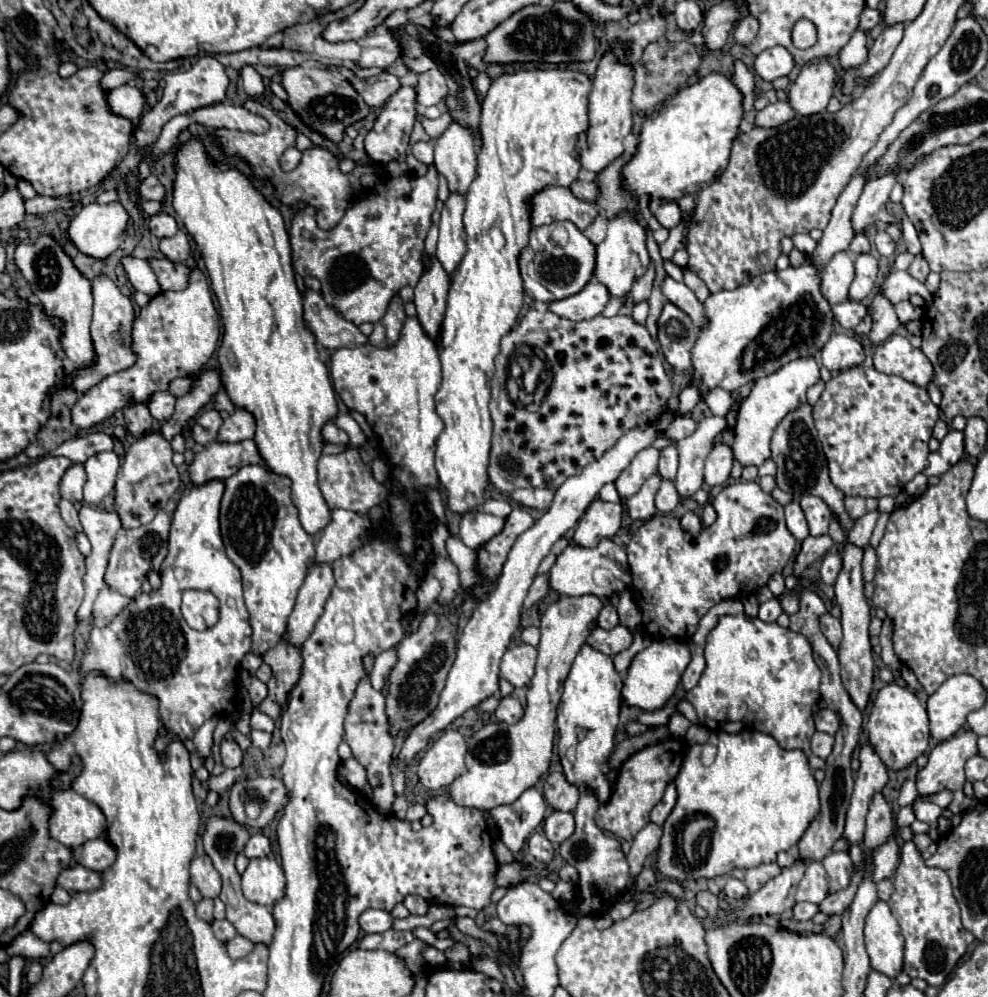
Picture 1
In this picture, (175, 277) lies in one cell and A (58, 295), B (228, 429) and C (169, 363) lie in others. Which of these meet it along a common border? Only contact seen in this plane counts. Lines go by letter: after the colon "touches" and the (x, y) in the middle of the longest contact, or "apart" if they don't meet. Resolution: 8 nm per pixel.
A: apart
B: apart
C: touches (180, 289)

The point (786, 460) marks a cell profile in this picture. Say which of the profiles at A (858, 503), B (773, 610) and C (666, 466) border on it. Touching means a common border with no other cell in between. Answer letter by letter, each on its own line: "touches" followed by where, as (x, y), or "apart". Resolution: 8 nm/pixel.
A: touches (847, 510)
B: apart
C: apart

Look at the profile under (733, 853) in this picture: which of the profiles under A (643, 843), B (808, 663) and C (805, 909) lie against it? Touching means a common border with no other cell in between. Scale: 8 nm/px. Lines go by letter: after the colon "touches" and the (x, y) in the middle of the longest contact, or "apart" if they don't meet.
A: touches (660, 838)
B: touches (784, 747)
C: apart

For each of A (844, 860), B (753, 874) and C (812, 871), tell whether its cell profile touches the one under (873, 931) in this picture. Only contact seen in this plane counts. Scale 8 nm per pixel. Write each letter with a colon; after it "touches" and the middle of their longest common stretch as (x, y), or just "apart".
A: apart
B: apart
C: apart

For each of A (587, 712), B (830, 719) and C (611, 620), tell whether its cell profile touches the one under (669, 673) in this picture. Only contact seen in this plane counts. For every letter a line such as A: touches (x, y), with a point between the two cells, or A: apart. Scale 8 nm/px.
A: touches (621, 689)
B: apart
C: apart

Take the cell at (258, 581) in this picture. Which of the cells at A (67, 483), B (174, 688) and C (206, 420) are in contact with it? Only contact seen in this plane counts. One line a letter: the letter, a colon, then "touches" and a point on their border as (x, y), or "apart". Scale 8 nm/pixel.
A: apart
B: touches (235, 565)
C: apart

